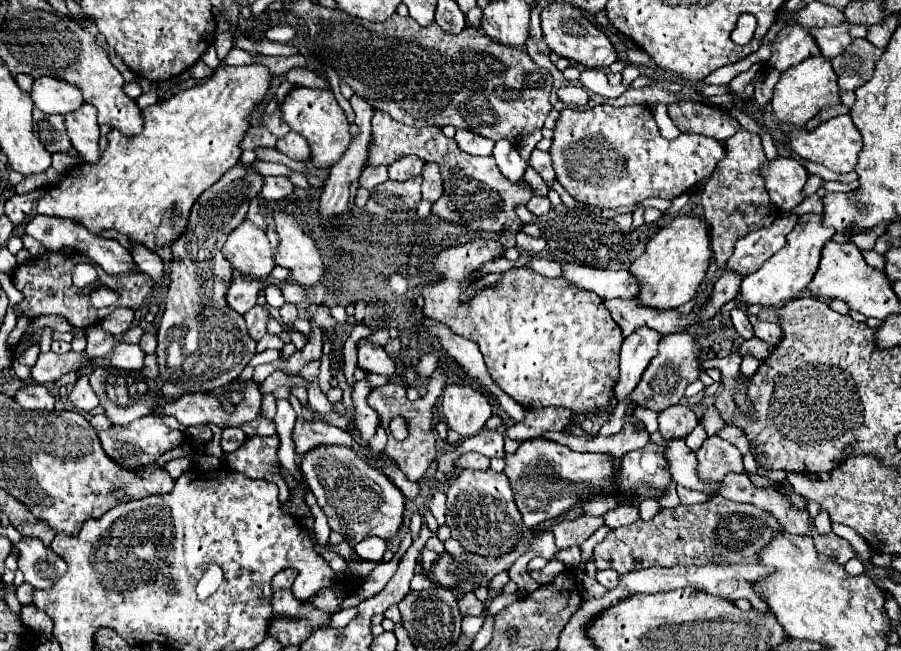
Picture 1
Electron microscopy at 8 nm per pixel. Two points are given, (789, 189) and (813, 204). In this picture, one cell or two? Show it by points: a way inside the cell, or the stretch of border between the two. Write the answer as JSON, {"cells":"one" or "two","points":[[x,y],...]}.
{"cells":"two","points":[[782,213],[793,211],[793,209],[795,209],[799,204],[802,203],[804,198]]}

